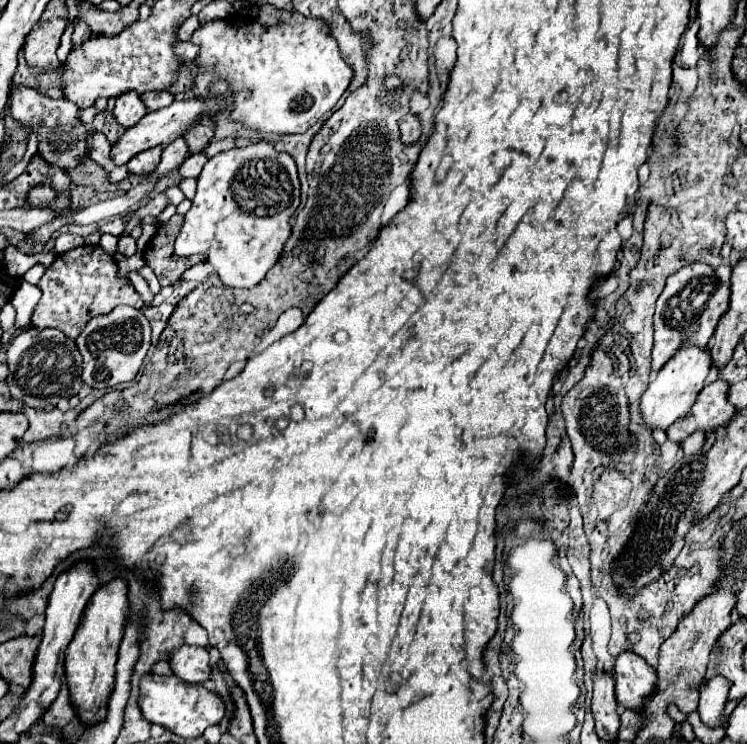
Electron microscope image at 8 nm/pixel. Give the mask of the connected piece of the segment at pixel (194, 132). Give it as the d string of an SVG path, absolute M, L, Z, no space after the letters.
M197 124L197 126L191 128L189 134L185 134L183 138L185 138L187 144L189 144L189 152L191 152L191 154L197 154L197 152L203 152L203 150L205 150L205 146L211 142L213 134L215 134L215 128L205 128L205 126L199 126L199 124Z

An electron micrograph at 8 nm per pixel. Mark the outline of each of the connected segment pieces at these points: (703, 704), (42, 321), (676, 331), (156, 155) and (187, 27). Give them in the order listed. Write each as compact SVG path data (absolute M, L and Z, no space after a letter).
M711 678L699 686L699 716L705 726L721 726L723 708L727 702L727 680L725 678Z
M81 246L59 254L37 286L43 296L33 312L33 326L39 330L57 328L69 338L77 338L91 318L109 314L119 304L143 308L143 300L129 280L119 278L119 266L113 254L103 252L101 246Z
M693 262L691 266L685 266L671 274L667 278L665 290L657 298L657 308L653 316L655 322L653 364L651 364L653 372L659 372L681 344L693 342L697 346L707 346L721 316L729 308L729 296L731 296L729 284L721 282L709 264Z
M155 146L155 148L149 148L149 150L137 154L135 158L131 158L127 162L129 172L135 174L135 176L145 176L145 174L153 172L157 168L157 164L159 164L161 152L163 152L163 146Z
M191 16L191 18L189 18L189 20L179 28L179 40L189 42L189 40L191 40L191 34L193 34L199 26L201 26L199 18L197 18L197 16Z

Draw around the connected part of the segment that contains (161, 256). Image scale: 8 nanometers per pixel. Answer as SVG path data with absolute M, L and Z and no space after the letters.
M173 214L165 224L159 224L155 236L143 250L143 258L153 268L161 286L173 286L187 268L191 268L203 260L203 254L183 258L173 252L173 242L175 242L181 226L183 226L183 216Z

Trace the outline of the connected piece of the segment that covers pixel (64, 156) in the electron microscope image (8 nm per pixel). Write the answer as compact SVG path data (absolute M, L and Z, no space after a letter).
M17 86L11 90L11 118L19 122L21 128L37 130L37 156L41 156L47 164L65 168L67 172L83 162L89 156L87 150L87 134L89 128L79 120L79 108L69 100L53 100L39 94L33 88Z

